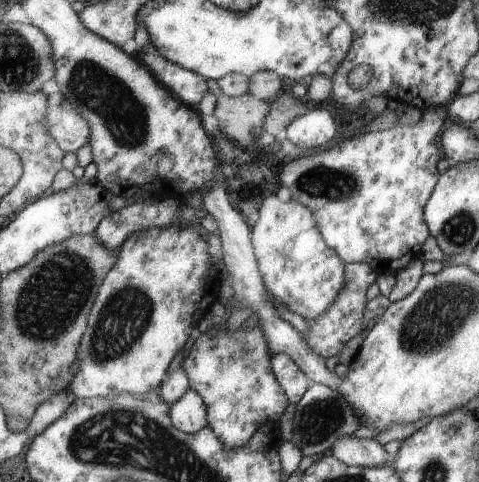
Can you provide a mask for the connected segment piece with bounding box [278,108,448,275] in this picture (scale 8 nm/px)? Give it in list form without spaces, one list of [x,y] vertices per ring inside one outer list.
[[[444,108],[430,109],[423,111],[420,120],[413,125],[396,125],[391,129],[384,129],[381,131],[366,131],[364,133],[344,140],[344,142],[332,143],[331,145],[320,148],[319,150],[310,153],[304,153],[298,159],[292,159],[287,162],[282,172],[280,172],[281,186],[286,186],[291,192],[291,198],[304,203],[315,217],[315,222],[318,224],[319,230],[323,233],[323,238],[332,250],[339,254],[339,257],[347,263],[368,263],[373,269],[376,269],[380,274],[396,275],[399,270],[406,269],[408,265],[415,260],[421,259],[423,254],[423,246],[430,236],[426,220],[423,218],[423,209],[426,208],[427,202],[431,198],[431,194],[438,184],[440,170],[438,170],[438,162],[442,158],[440,154],[440,136],[442,136],[442,126],[444,120],[448,117],[447,111]]]

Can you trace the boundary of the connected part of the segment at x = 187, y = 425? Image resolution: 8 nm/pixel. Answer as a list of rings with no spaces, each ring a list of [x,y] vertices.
[[[190,389],[169,407],[171,421],[185,433],[195,433],[208,427],[207,408],[202,397]]]

